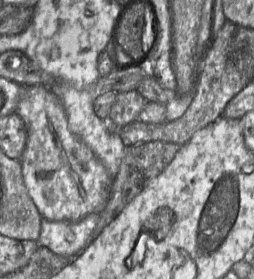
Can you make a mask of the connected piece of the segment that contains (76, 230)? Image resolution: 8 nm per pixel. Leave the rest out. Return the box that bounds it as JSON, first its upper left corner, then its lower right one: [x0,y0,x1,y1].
[37,213,100,258]

